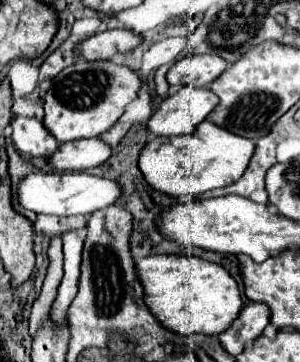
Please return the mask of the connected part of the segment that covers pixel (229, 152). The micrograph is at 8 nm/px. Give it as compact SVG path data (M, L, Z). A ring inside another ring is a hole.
M203 121L195 133L179 137L155 137L145 145L139 157L139 169L147 183L161 193L173 197L197 197L205 191L235 183L247 169L255 151L255 143L239 137L211 121Z

